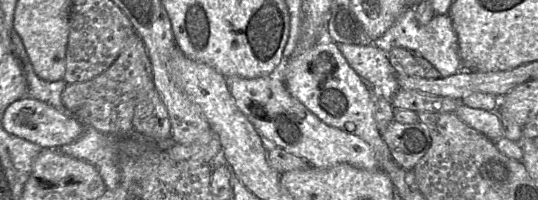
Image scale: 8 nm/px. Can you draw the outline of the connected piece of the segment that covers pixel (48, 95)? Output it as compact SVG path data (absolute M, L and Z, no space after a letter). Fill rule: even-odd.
M20 61L20 63L26 77L27 95L42 100L61 112L69 113L61 100L61 94L68 83L64 79L43 80L36 75L29 61Z

